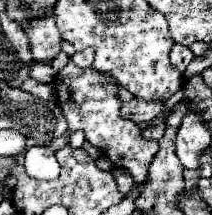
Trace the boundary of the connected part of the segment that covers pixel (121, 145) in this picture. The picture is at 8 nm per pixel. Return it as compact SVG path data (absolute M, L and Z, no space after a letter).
M70 61L60 73L58 81L52 81L58 105L62 107L62 113L66 115L66 121L70 123L70 133L84 131L86 141L90 141L96 149L100 149L116 167L128 171L128 175L134 179L134 183L144 183L148 167L158 153L156 141L146 141L140 135L140 129L128 121L122 119L120 113L120 97L118 97L118 83L112 75L98 73L92 67L78 69Z

